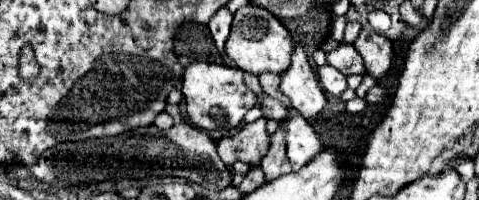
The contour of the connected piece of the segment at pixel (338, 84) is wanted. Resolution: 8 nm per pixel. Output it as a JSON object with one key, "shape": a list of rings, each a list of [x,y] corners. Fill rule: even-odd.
{"shape":[[[325,65],[325,67],[317,67],[317,77],[323,85],[323,89],[335,97],[339,97],[345,89],[347,89],[347,77],[343,73],[339,73],[335,67]]]}

